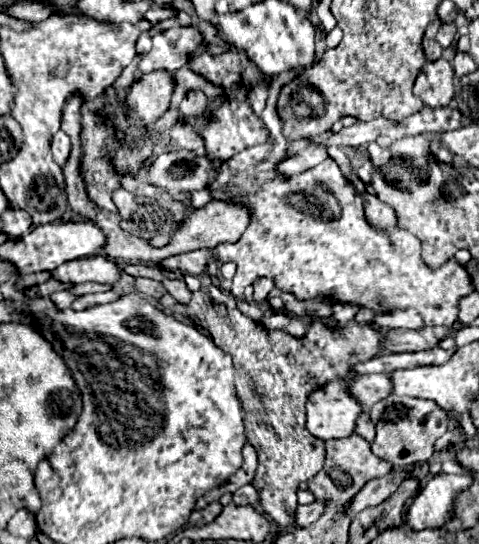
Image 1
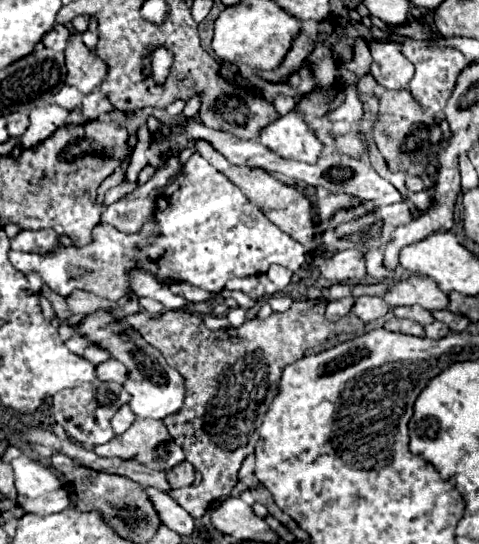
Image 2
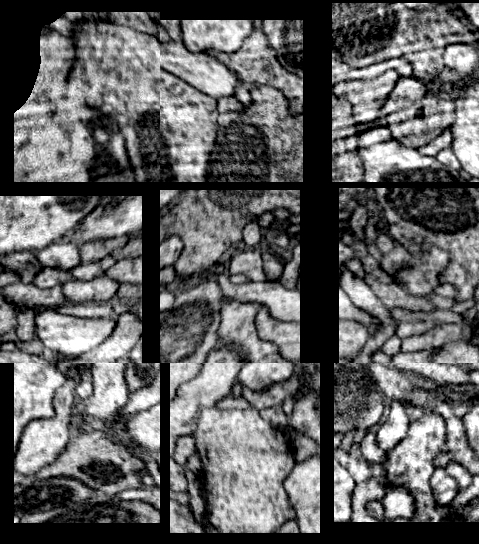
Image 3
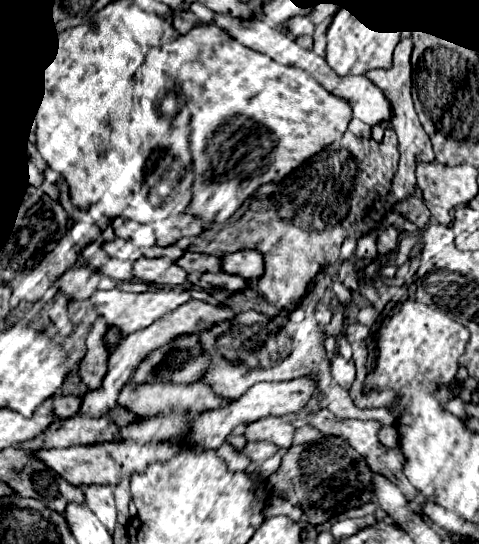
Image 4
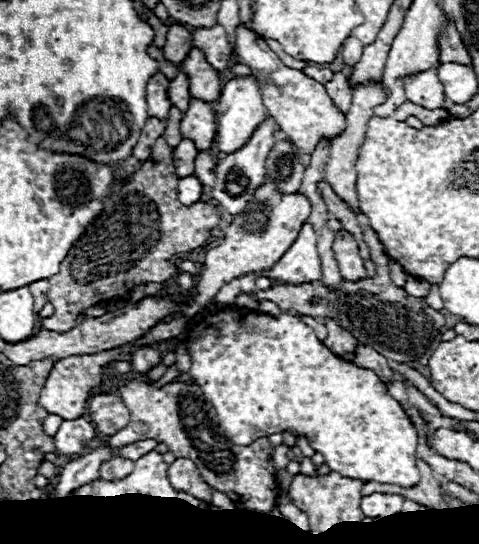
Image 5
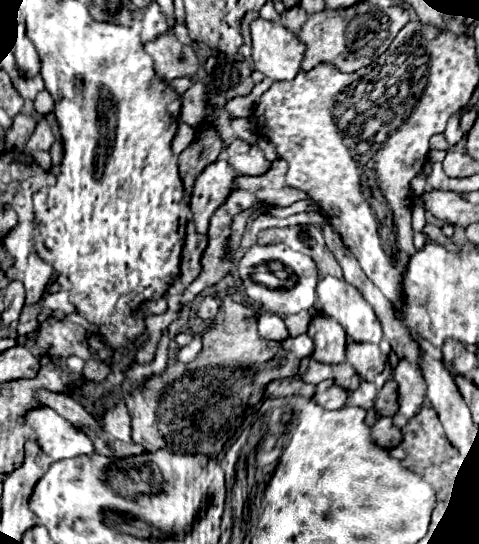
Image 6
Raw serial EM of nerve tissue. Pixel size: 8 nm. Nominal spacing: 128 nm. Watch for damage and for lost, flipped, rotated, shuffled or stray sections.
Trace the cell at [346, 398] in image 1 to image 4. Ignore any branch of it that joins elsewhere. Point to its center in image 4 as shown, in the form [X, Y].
[452, 282]

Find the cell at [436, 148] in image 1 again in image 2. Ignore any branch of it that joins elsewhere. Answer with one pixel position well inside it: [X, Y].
[95, 107]

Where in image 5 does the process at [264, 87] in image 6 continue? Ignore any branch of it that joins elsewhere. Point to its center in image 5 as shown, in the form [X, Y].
[417, 287]

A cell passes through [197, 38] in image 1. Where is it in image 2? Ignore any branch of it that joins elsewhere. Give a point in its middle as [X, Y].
[392, 70]

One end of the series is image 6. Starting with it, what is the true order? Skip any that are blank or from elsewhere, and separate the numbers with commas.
6, 5, 4, 3, 2, 1

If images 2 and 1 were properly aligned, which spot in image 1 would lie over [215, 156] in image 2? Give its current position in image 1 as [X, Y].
[313, 162]

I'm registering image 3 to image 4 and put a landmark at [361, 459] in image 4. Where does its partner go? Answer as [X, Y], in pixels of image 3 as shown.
[375, 363]

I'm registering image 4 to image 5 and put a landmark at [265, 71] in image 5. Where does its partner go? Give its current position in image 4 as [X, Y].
[102, 325]

